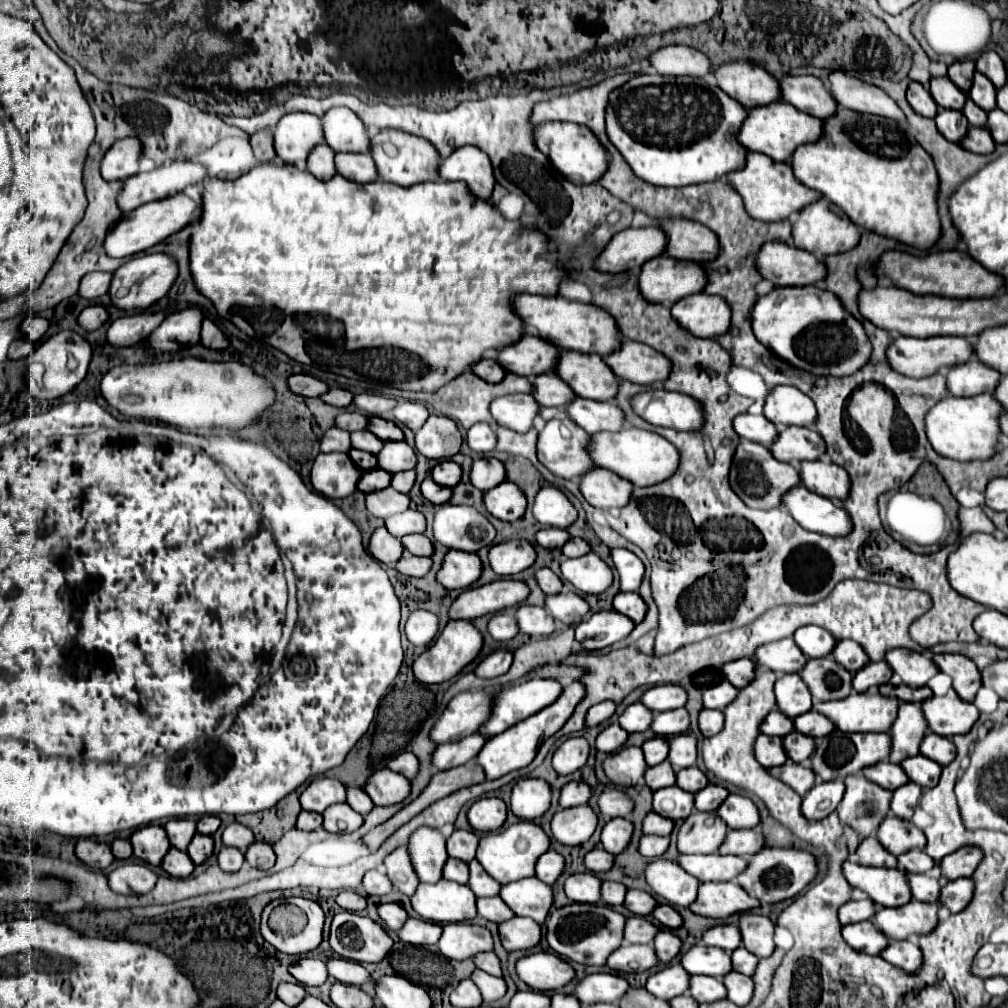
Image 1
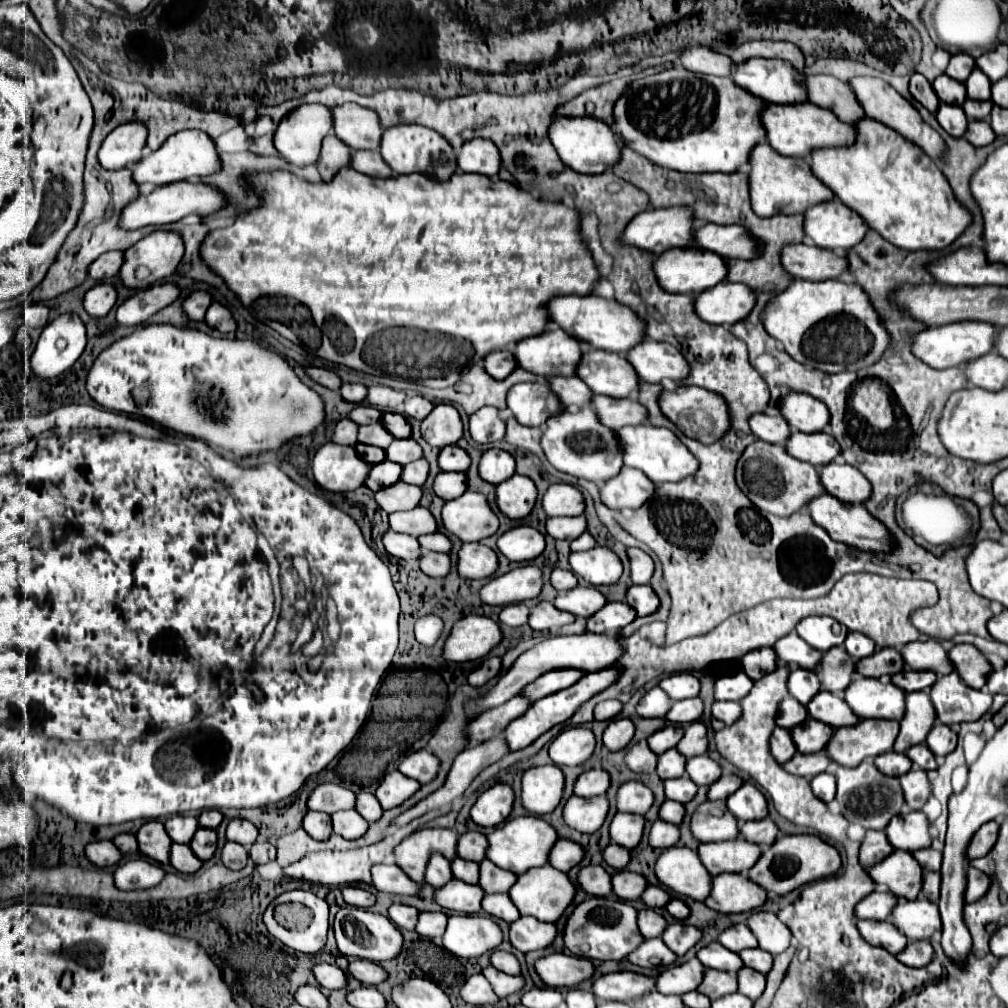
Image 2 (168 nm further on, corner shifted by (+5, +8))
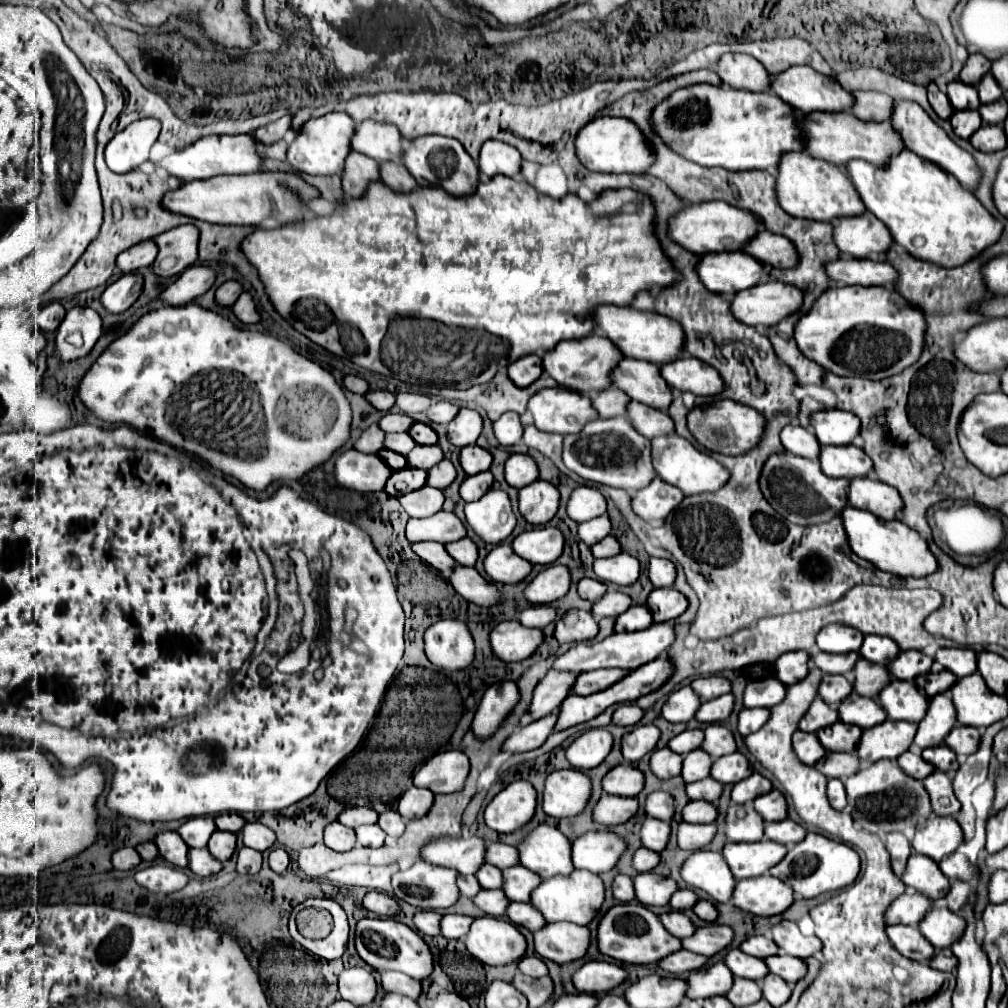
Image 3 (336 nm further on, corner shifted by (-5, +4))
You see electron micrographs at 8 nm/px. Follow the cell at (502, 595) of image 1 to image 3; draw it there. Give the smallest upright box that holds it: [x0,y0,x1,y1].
[524,565,570,605]

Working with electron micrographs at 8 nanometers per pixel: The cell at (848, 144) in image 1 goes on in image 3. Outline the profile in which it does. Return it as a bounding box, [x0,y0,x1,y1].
[846,151,1002,265]

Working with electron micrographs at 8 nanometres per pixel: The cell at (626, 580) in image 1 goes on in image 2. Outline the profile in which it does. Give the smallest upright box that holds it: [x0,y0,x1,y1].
[628,549,654,585]

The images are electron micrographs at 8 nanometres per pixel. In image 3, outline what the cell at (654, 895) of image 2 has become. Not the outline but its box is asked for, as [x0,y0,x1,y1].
[668,889,698,911]

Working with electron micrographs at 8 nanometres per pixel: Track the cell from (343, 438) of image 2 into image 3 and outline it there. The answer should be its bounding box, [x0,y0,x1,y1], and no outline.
[354,425,384,453]

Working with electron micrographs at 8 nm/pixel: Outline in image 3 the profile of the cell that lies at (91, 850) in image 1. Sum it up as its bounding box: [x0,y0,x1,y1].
[112,847,142,871]

